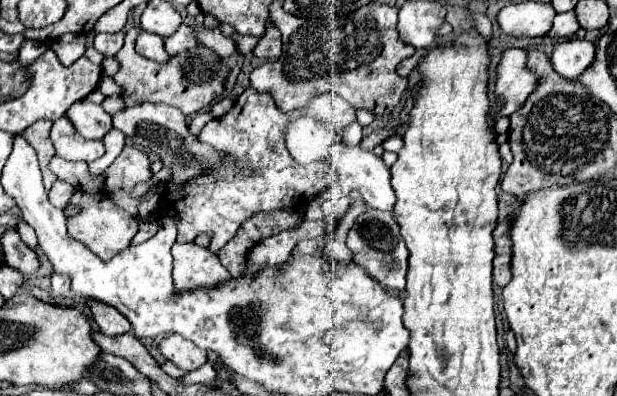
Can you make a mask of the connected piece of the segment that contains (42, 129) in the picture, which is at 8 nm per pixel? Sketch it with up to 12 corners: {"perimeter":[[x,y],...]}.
{"perimeter":[[42,119],[22,135],[36,149],[44,187],[50,189],[56,175],[48,163],[54,157],[50,141],[52,121]]}

